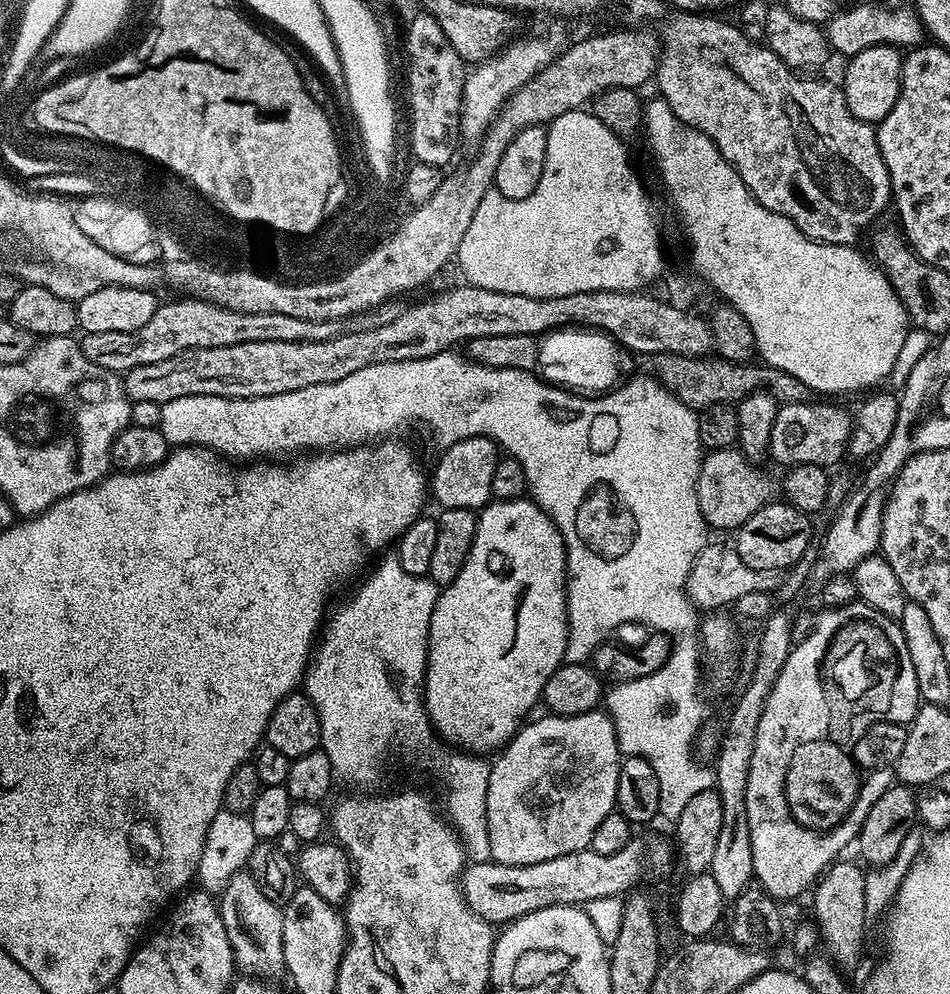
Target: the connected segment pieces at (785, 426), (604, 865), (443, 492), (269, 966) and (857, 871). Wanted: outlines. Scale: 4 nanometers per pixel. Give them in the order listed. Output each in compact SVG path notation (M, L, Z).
M780 404L774 418L774 430L770 430L771 459L780 464L801 466L813 464L827 469L828 464L836 464L845 459L848 451L848 439L852 429L852 416L832 404Z
M648 836L645 840L633 838L614 854L598 854L591 846L578 850L574 854L562 854L562 858L550 858L546 862L534 862L514 866L513 864L497 864L495 862L472 862L465 867L464 875L459 877L460 888L464 891L466 902L480 916L493 926L504 926L509 922L522 918L534 910L546 910L546 906L562 906L575 904L586 906L602 898L620 898L637 887L636 884L644 875L668 876L674 864L674 844L664 836Z
M461 436L458 442L447 445L444 452L436 460L436 469L430 472L430 496L440 503L441 509L446 508L471 508L480 510L493 499L492 479L494 466L498 459L498 445L488 436Z
M240 869L229 880L219 901L223 925L230 938L236 965L245 975L256 978L272 976L285 971L283 960L283 911L277 902L268 899L266 890L247 869Z
M837 859L828 865L811 893L812 908L816 911L814 923L819 928L819 939L824 948L829 948L826 952L828 959L840 970L859 966L860 955L864 952L864 927L870 923L865 905L865 869L855 859L844 859Z

